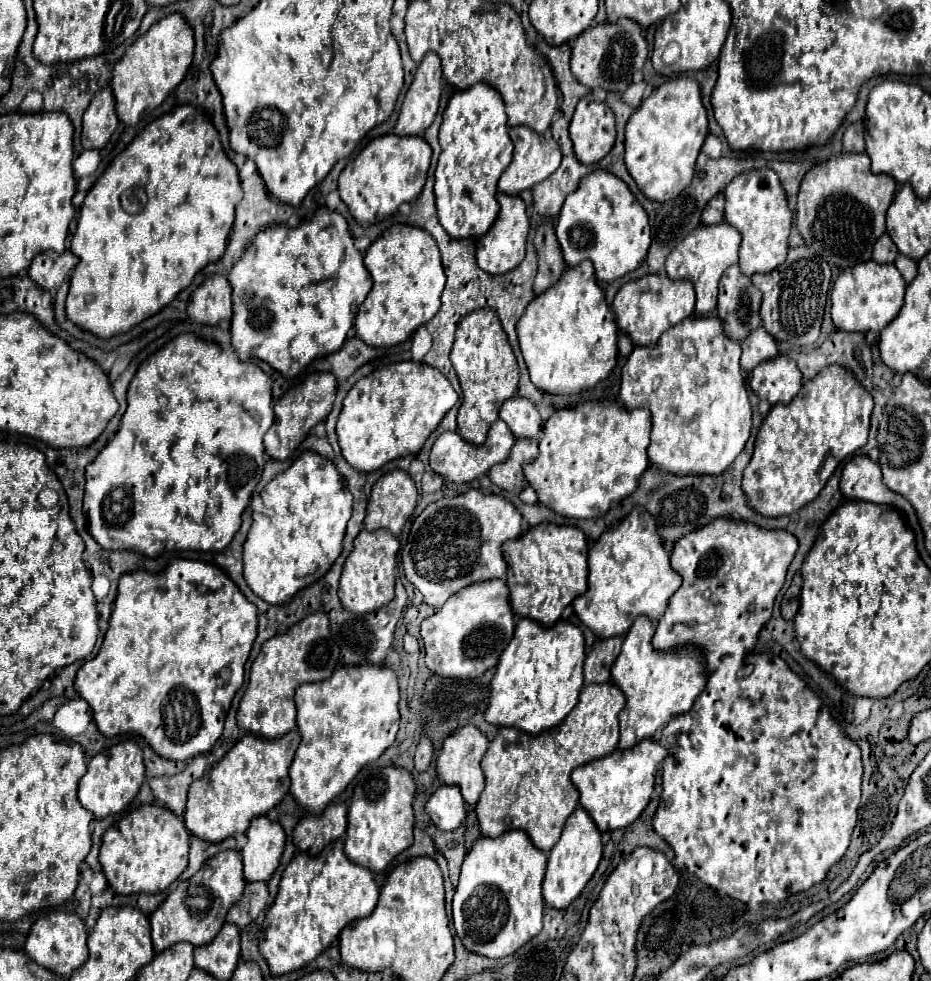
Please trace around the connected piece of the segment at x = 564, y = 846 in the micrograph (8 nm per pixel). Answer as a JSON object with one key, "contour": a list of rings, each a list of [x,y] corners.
{"contour":[[[576,808],[566,820],[560,840],[550,850],[548,868],[546,868],[546,876],[542,882],[544,902],[550,908],[568,908],[578,898],[578,894],[584,890],[588,880],[594,876],[600,858],[602,858],[600,832],[596,824],[592,822],[592,818],[588,816],[588,812],[584,812],[584,808]]]}

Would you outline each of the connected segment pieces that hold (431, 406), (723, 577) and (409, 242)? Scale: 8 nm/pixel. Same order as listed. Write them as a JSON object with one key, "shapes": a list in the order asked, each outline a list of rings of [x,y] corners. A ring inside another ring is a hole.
{"shapes":[[[[400,362],[374,370],[346,394],[336,434],[344,460],[360,472],[372,472],[394,458],[418,454],[444,414],[458,402],[452,384],[424,362]]],[[[712,520],[712,524],[682,536],[674,544],[672,568],[684,578],[682,586],[670,598],[668,610],[656,626],[652,646],[656,652],[668,652],[680,646],[696,646],[704,654],[706,666],[720,660],[722,656],[732,656],[744,660],[756,646],[758,634],[772,616],[776,594],[780,592],[786,570],[798,550],[798,540],[784,530],[764,530],[754,524],[744,524],[738,520]]],[[[394,224],[368,248],[364,264],[374,286],[360,306],[354,326],[358,338],[368,346],[396,346],[436,316],[446,274],[436,242],[428,232],[410,224]]]]}

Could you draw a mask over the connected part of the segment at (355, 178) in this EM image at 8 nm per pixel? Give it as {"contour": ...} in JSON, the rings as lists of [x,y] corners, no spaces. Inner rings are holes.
{"contour":[[[386,134],[372,140],[352,162],[346,164],[338,178],[340,198],[348,206],[352,218],[362,226],[370,226],[394,214],[400,204],[414,200],[424,188],[430,156],[432,148],[422,136]]]}

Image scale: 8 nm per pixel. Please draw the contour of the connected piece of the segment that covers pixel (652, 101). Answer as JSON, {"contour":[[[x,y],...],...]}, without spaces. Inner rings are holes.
{"contour":[[[674,78],[656,88],[626,124],[626,168],[646,198],[668,202],[694,178],[694,164],[708,136],[700,86],[692,78]]]}

